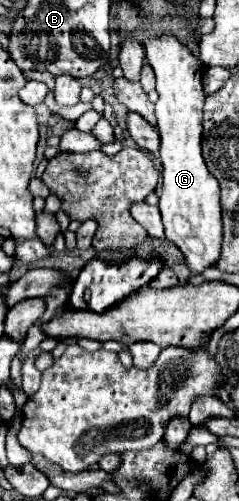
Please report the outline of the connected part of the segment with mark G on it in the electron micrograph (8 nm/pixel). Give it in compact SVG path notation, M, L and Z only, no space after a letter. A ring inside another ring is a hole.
M173 35L149 37L145 51L147 63L157 75L159 93L155 115L161 135L159 157L163 163L163 193L159 199L159 209L163 215L165 237L179 247L191 275L201 275L207 267L217 263L223 243L219 183L209 173L201 155L201 119L205 101L203 65Z

